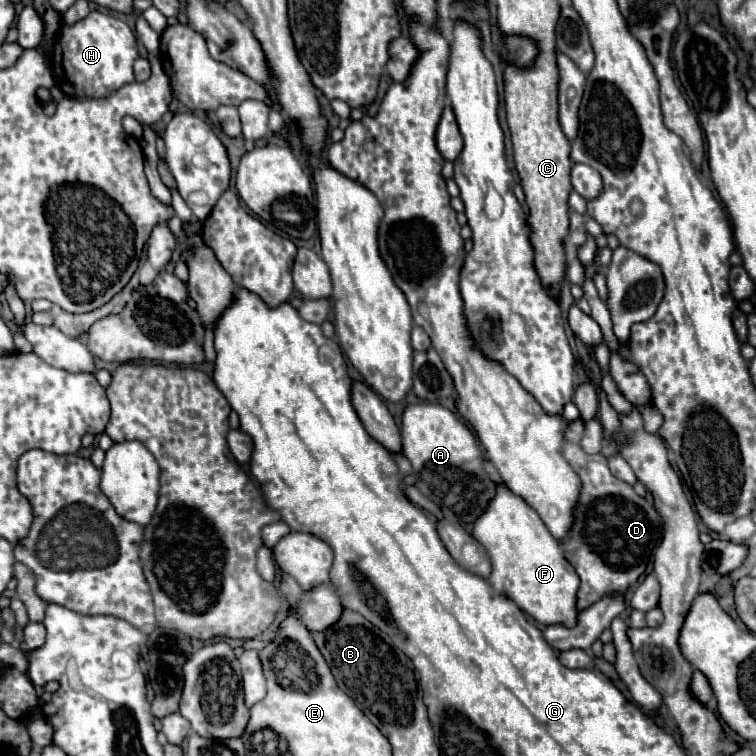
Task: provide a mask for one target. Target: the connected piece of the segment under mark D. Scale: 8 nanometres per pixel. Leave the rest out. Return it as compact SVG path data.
M576 419L568 425L564 433L562 455L576 471L582 481L582 491L574 507L574 523L568 535L560 541L568 563L576 569L580 577L578 589L578 611L594 605L606 595L626 595L630 587L638 583L652 551L662 537L662 521L656 509L636 495L632 485L616 479L608 469L608 459L604 455L588 455L580 447L584 433L584 421Z

